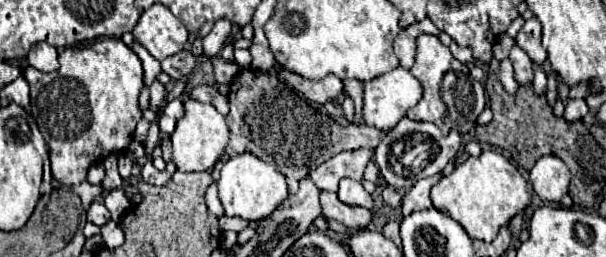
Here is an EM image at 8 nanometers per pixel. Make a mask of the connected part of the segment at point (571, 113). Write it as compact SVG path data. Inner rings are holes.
M578 98L578 100L568 100L566 102L566 110L564 110L564 118L568 122L574 122L574 120L580 120L588 114L588 104L584 98Z

